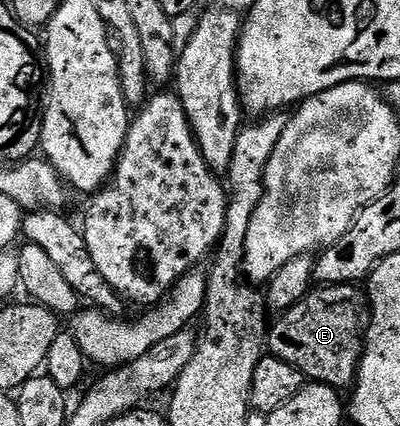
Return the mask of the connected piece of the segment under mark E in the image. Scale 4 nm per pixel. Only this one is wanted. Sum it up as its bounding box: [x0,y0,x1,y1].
[268,284,368,391]

